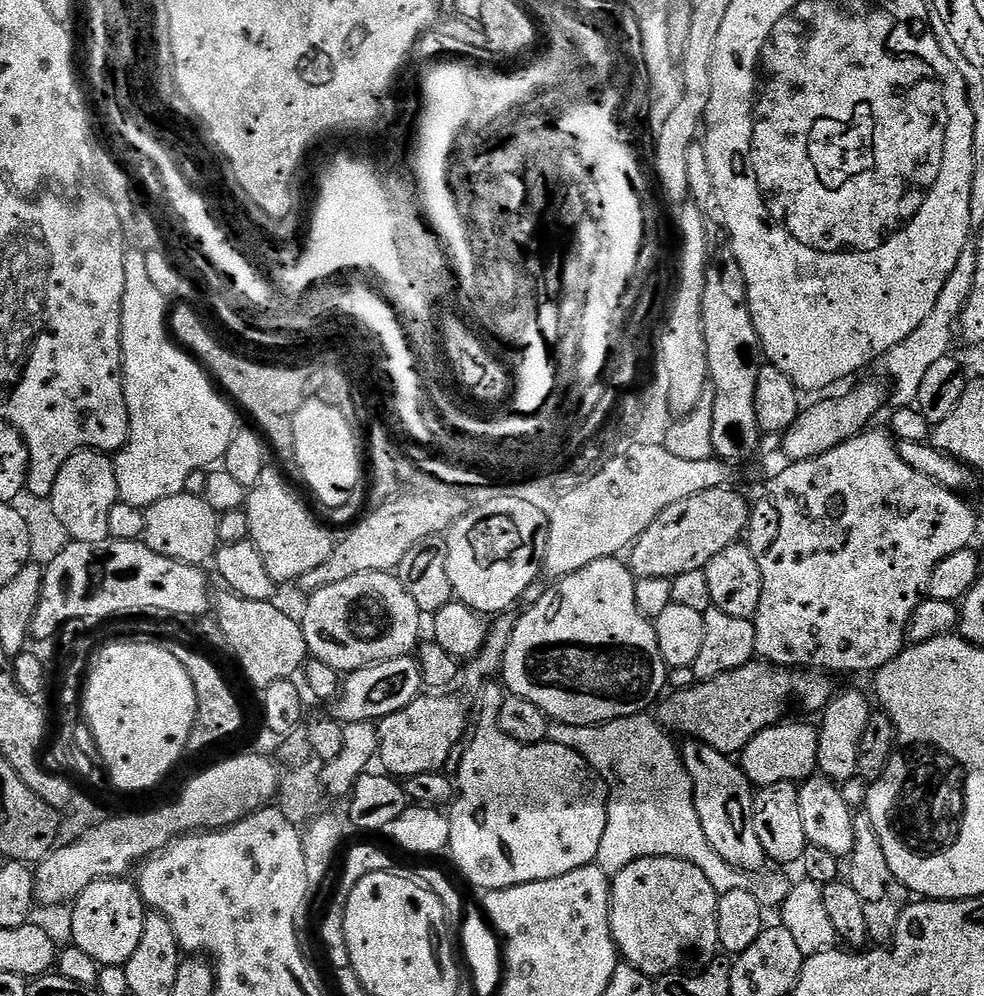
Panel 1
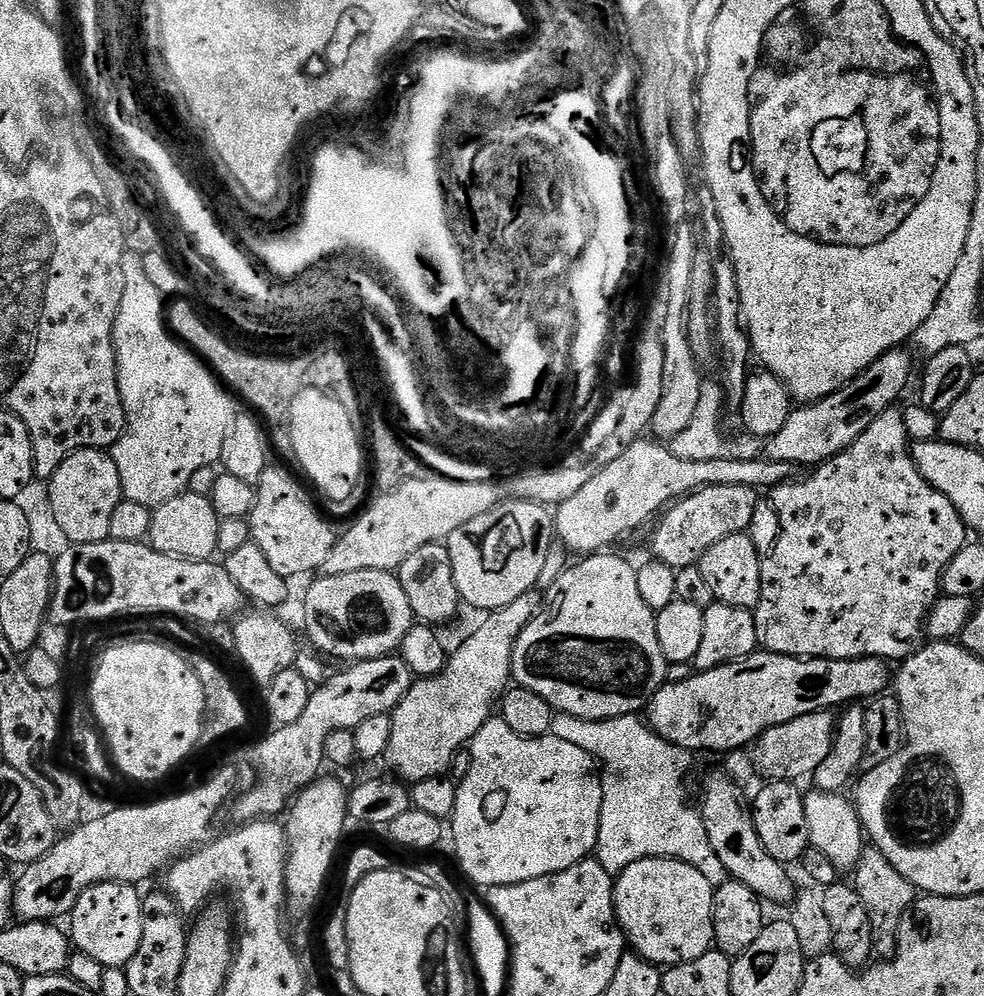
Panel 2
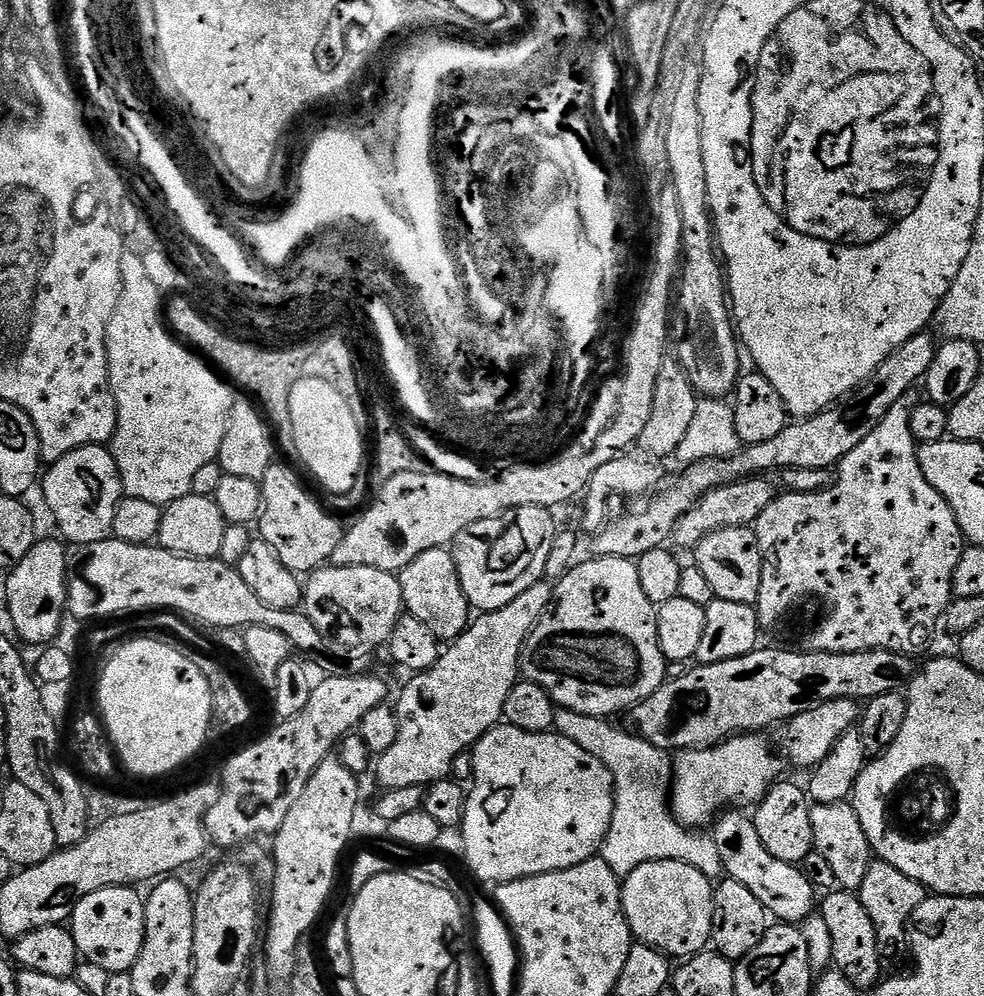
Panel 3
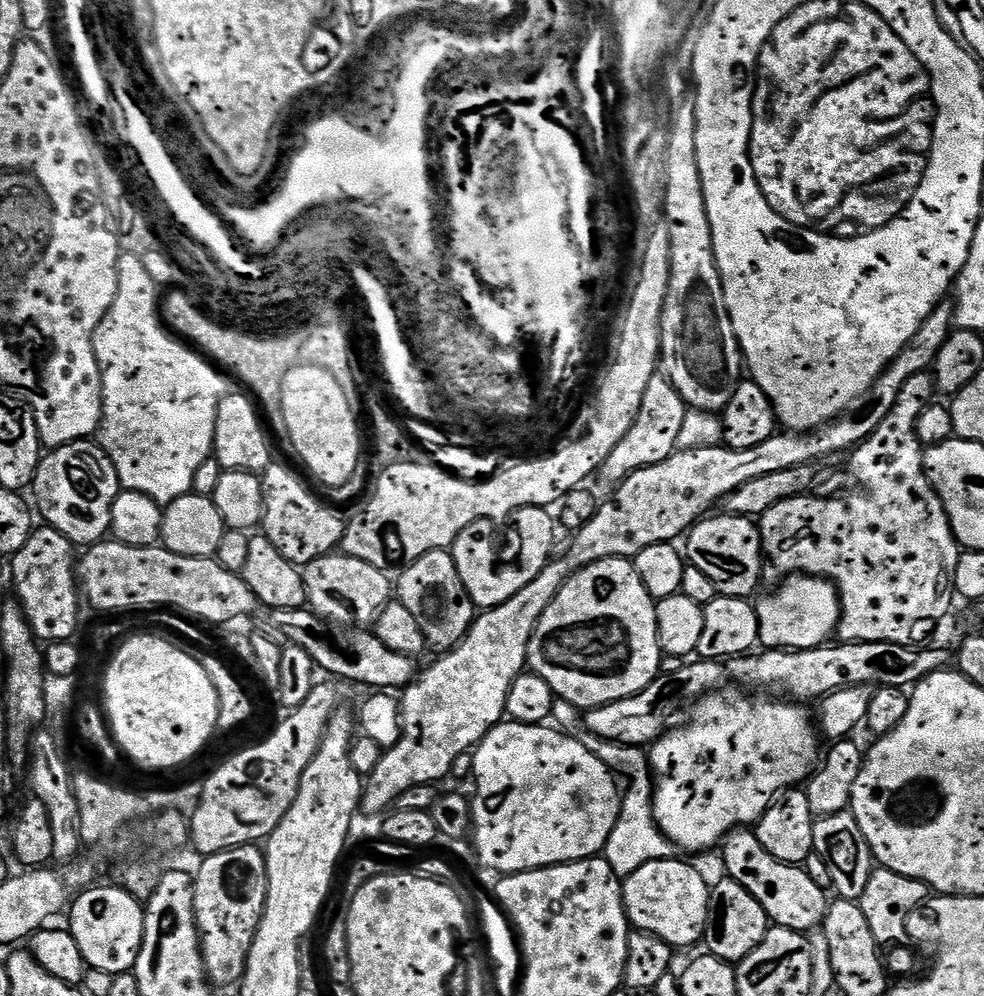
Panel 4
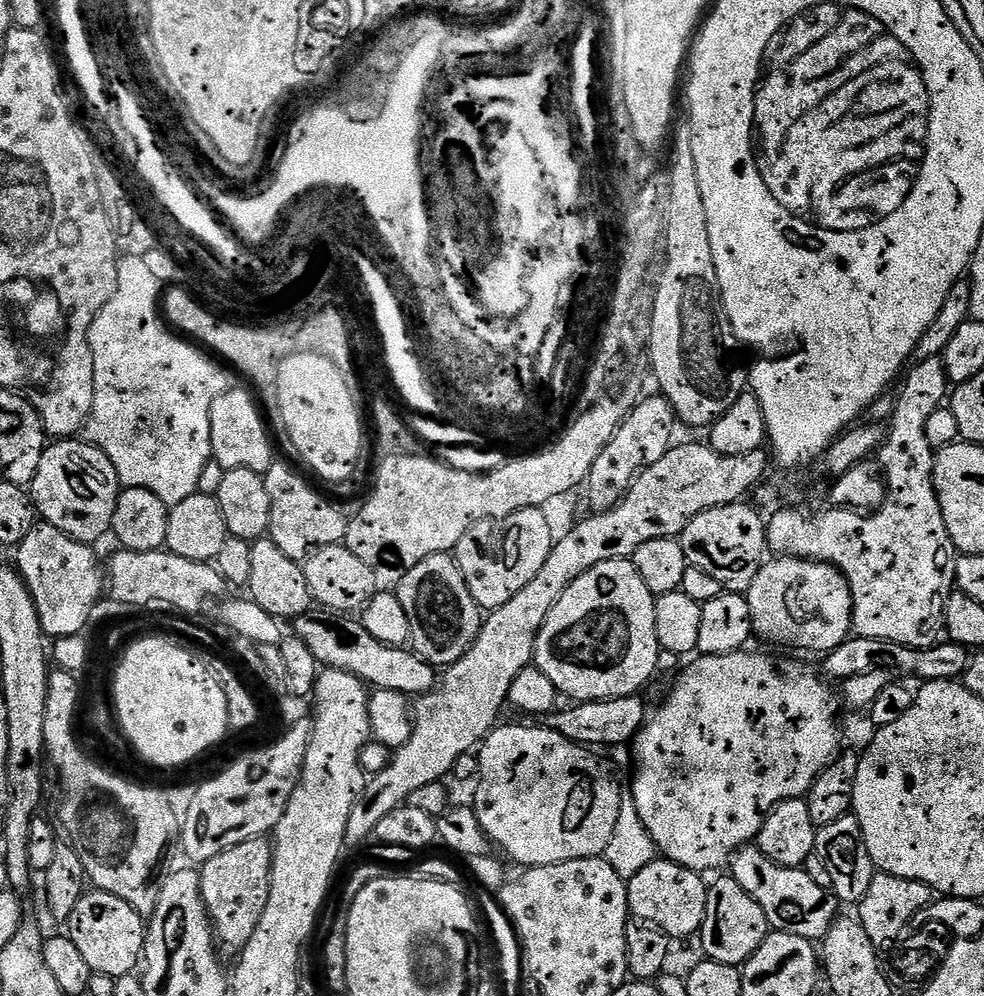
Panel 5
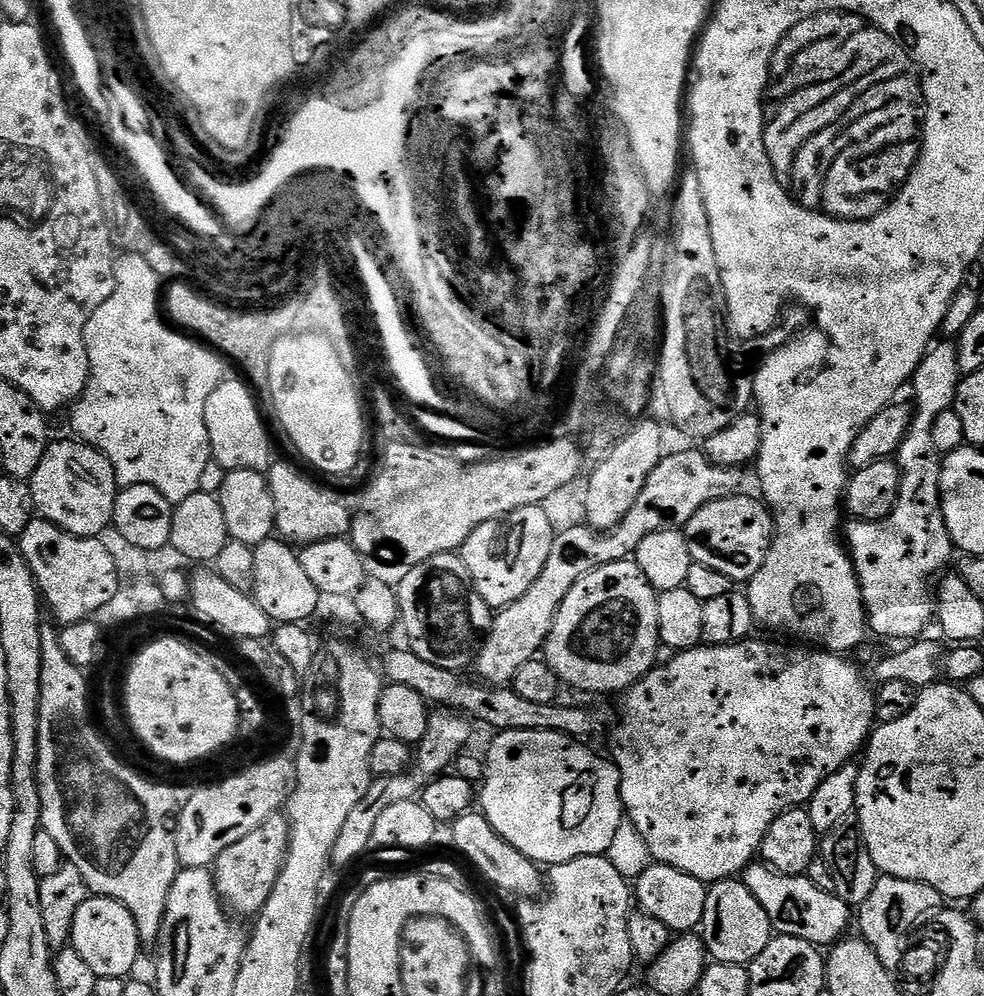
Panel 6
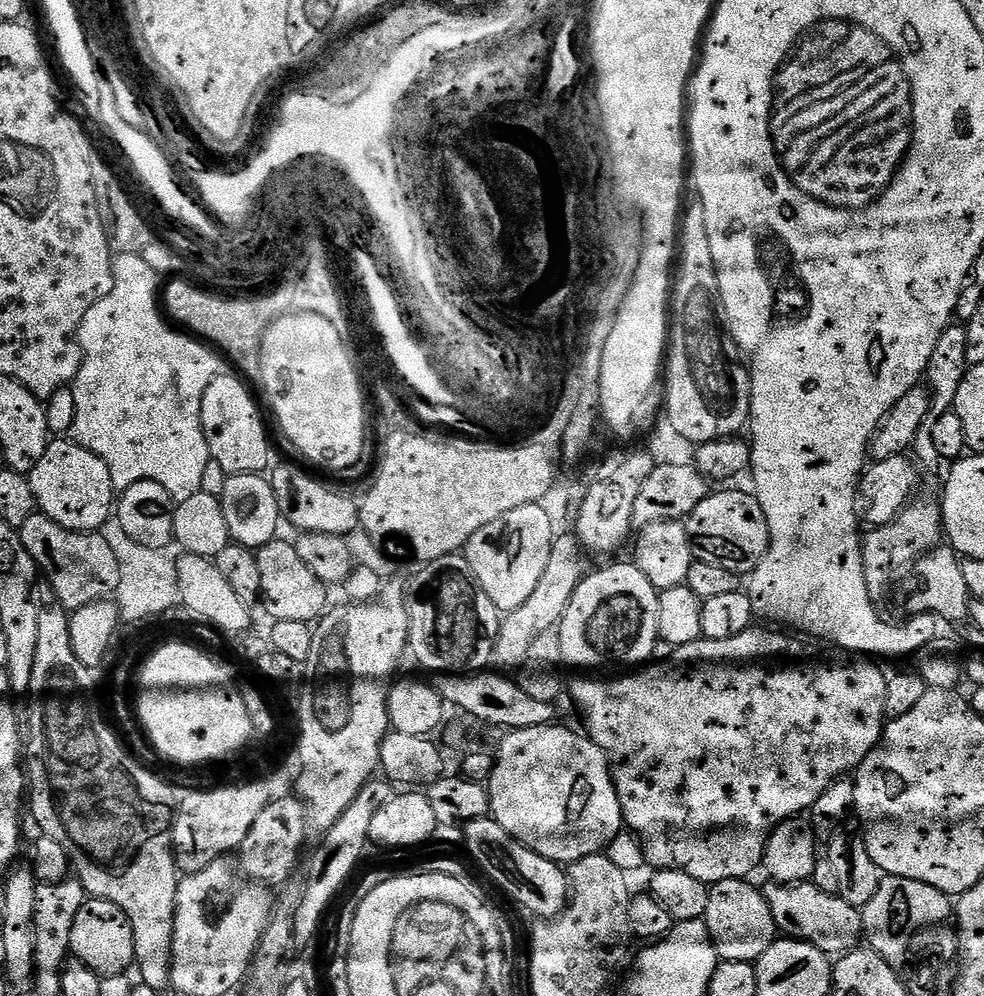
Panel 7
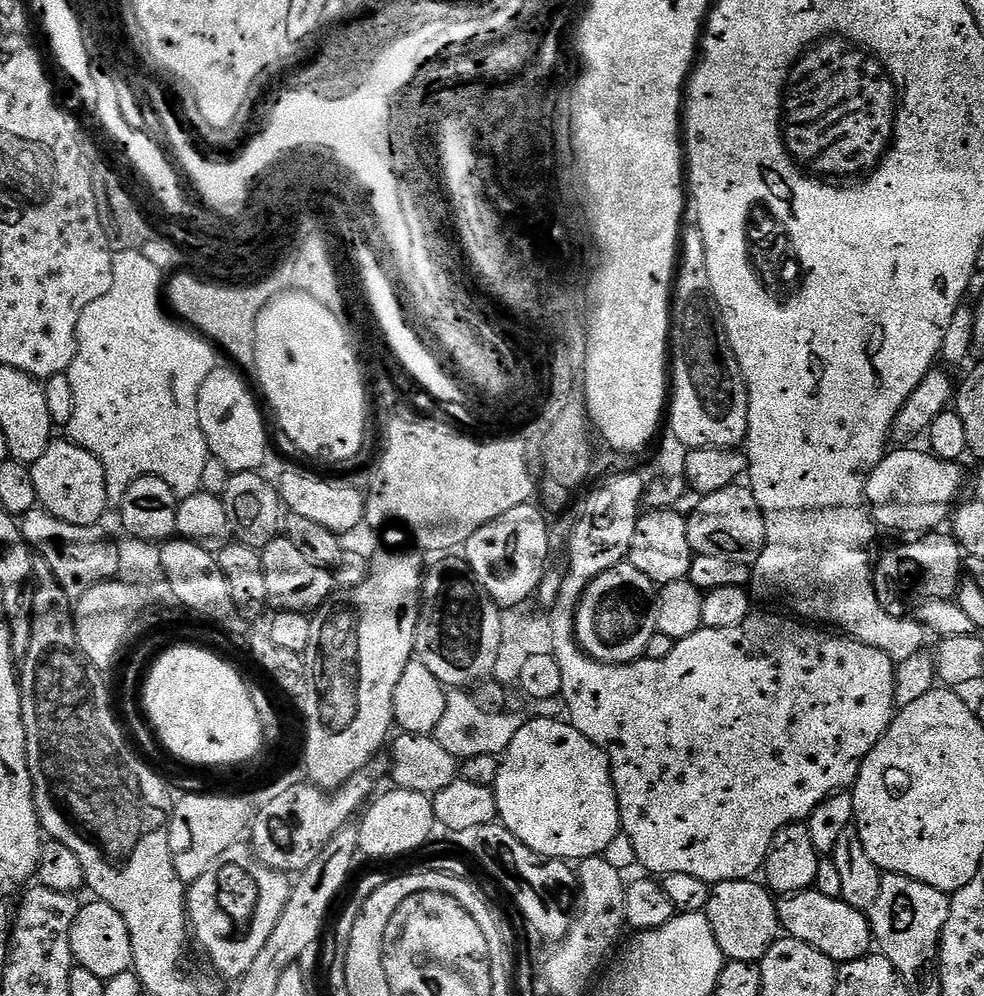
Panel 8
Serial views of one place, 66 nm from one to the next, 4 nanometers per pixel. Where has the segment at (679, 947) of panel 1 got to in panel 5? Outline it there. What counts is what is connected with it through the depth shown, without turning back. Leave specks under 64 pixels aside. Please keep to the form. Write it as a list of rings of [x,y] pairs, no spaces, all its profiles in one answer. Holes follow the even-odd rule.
[[[657,858],[627,881],[629,913],[646,922],[654,922],[654,926],[661,928],[670,938],[695,937],[706,914],[709,885],[706,880],[704,884],[704,880],[699,872],[678,866],[673,860]]]

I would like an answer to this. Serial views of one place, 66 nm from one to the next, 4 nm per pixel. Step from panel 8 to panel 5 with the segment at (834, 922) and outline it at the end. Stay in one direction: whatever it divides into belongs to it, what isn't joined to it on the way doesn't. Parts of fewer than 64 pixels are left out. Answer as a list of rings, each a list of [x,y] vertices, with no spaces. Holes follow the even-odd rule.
[[[755,846],[741,848],[732,857],[730,875],[746,894],[750,894],[750,898],[754,898],[754,902],[758,902],[758,906],[762,906],[769,929],[820,942],[836,921],[838,901],[831,891],[818,886],[804,868],[787,868],[770,862],[770,858]]]

